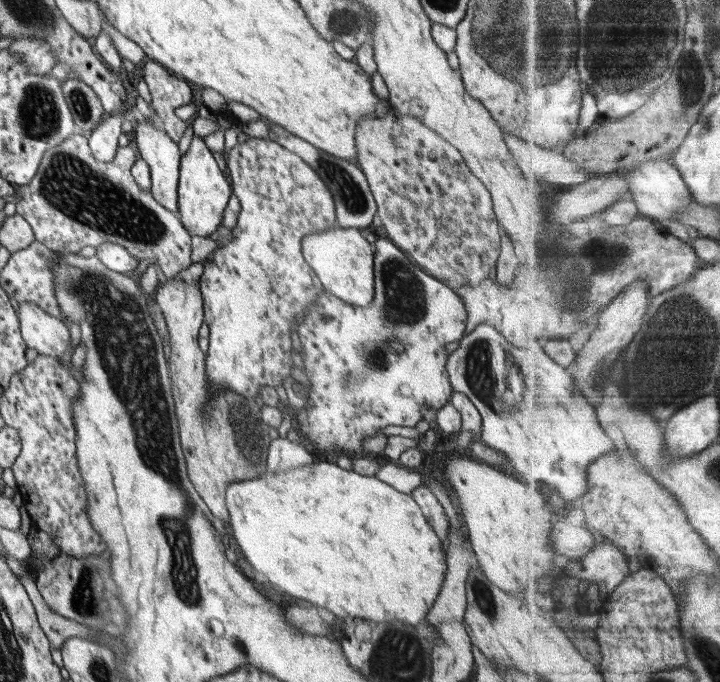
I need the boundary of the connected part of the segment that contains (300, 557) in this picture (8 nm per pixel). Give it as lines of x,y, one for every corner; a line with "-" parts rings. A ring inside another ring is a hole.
319,462
297,466
286,472
270,472
261,476
229,482
225,488
225,504
229,510
229,522
233,530
233,538
237,540
246,560
252,565
259,576
264,576
266,582
278,586
278,590
292,594
296,598
308,600
317,607
324,607
338,617
364,618
376,623
388,623
389,620
402,620
415,628
427,617
429,610
438,598
440,589
447,575
447,548
443,549
441,538
433,526
425,519
418,503
410,494
398,492
393,486
367,475
359,475
355,471
343,469
335,463

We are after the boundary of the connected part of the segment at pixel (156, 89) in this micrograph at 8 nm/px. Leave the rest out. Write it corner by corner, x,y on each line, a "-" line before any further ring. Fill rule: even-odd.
147,58
141,75
152,96
151,108
157,123
176,143
186,134
188,125
175,112
192,102
192,90
185,79
179,79
159,62

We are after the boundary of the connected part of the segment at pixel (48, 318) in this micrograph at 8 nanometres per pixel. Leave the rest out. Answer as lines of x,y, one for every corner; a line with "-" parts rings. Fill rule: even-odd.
32,302
18,303
21,335
28,347
56,359
73,352
69,326
64,320
54,318

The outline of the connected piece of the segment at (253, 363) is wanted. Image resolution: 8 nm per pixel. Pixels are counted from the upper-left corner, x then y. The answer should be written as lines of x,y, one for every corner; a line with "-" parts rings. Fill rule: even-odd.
250,138
246,140
246,142
242,142
242,144
237,143
233,147
234,148
225,153
226,164
228,165
230,182
232,182
231,192
233,192
234,196
240,201
241,210
237,224
232,229
230,243
227,244
226,248
218,246
218,248
212,252
211,260
203,261
204,272
202,273
202,277
200,277
200,292
203,296
204,305
204,322
209,326
209,347
205,356
205,367
207,379
209,384
211,384
211,390
213,390
213,392
229,389
233,390
233,392
238,392
245,398
253,399
260,395
260,388
262,388
262,386
278,388
278,386
282,386
282,382
284,382
285,378
291,376
292,366
294,366
294,360
292,359
292,330
297,328
299,322
302,321
300,316
304,316
304,312
306,312
309,304
315,304
317,296
325,290
318,276
316,276
316,273
304,258
302,252
303,238
309,234
322,232
338,225
336,222
336,206
334,206
333,194
328,191
326,184
322,182
322,178
320,178
321,173
311,166
308,166
300,156
283,148
270,138

